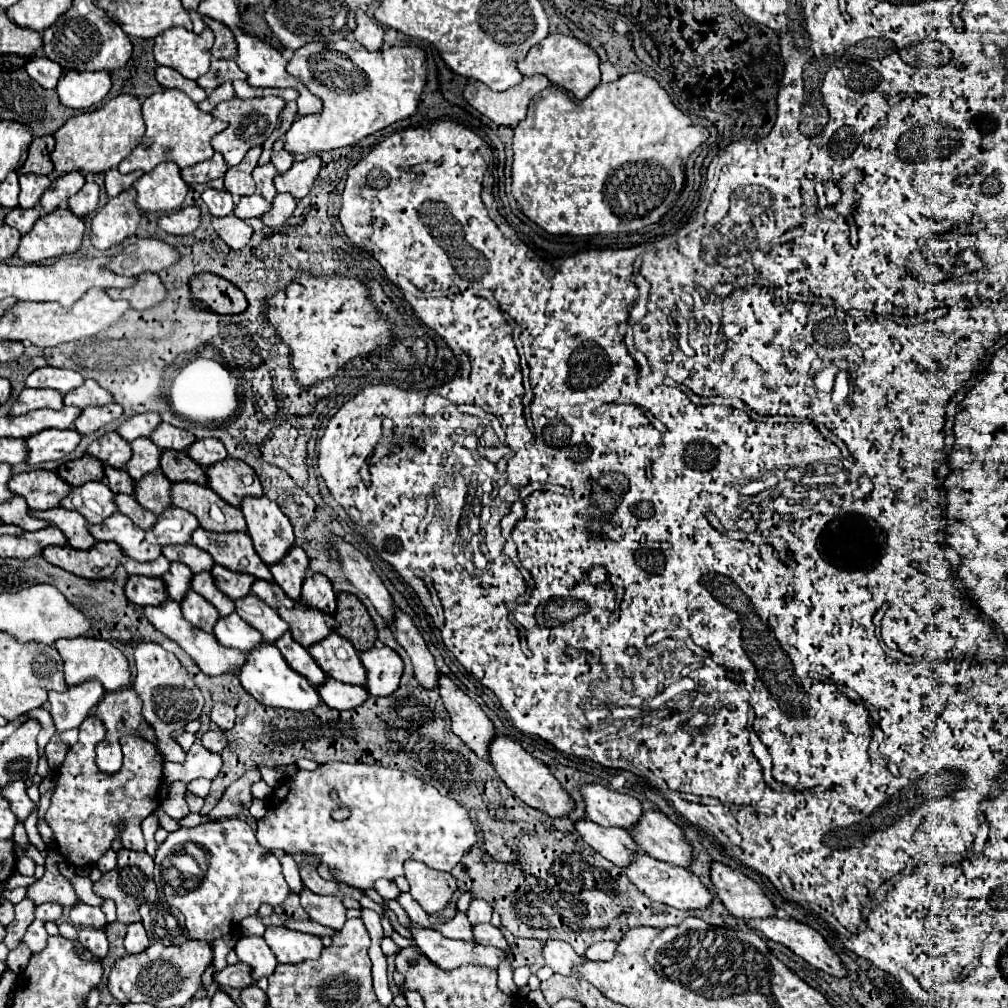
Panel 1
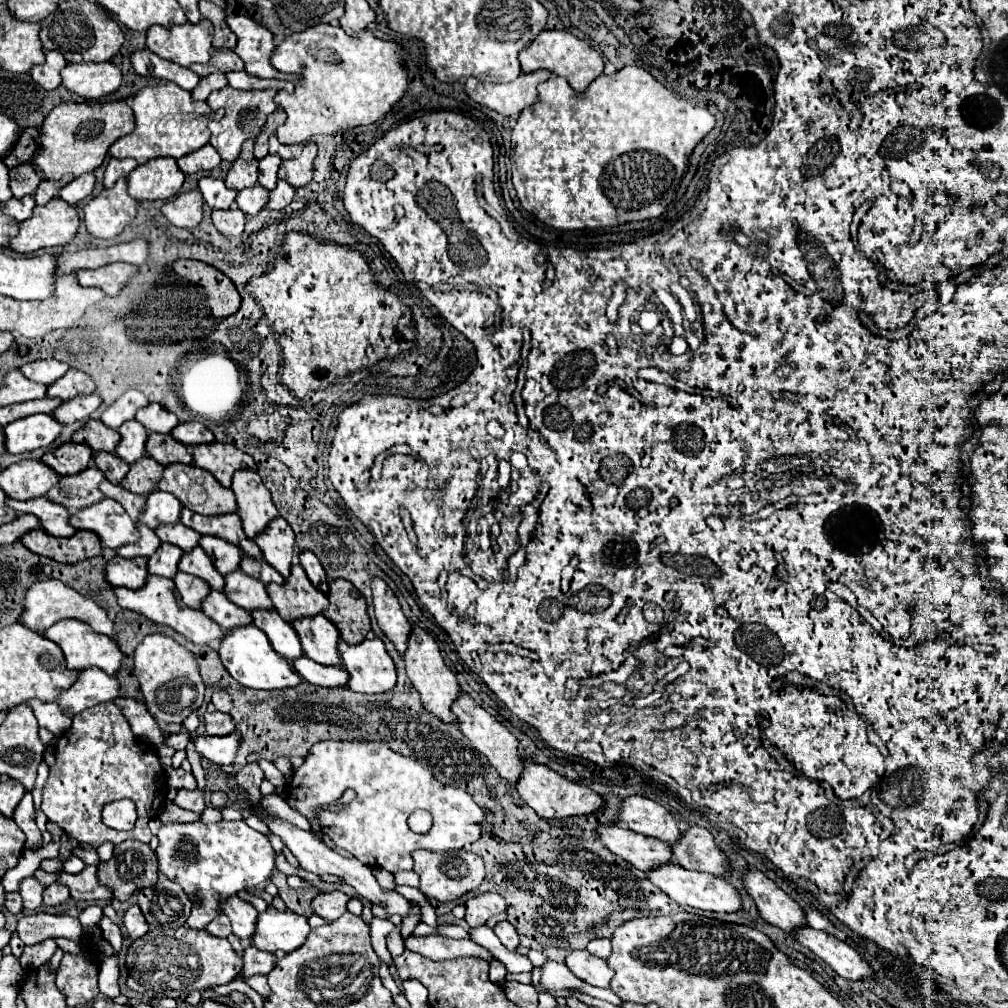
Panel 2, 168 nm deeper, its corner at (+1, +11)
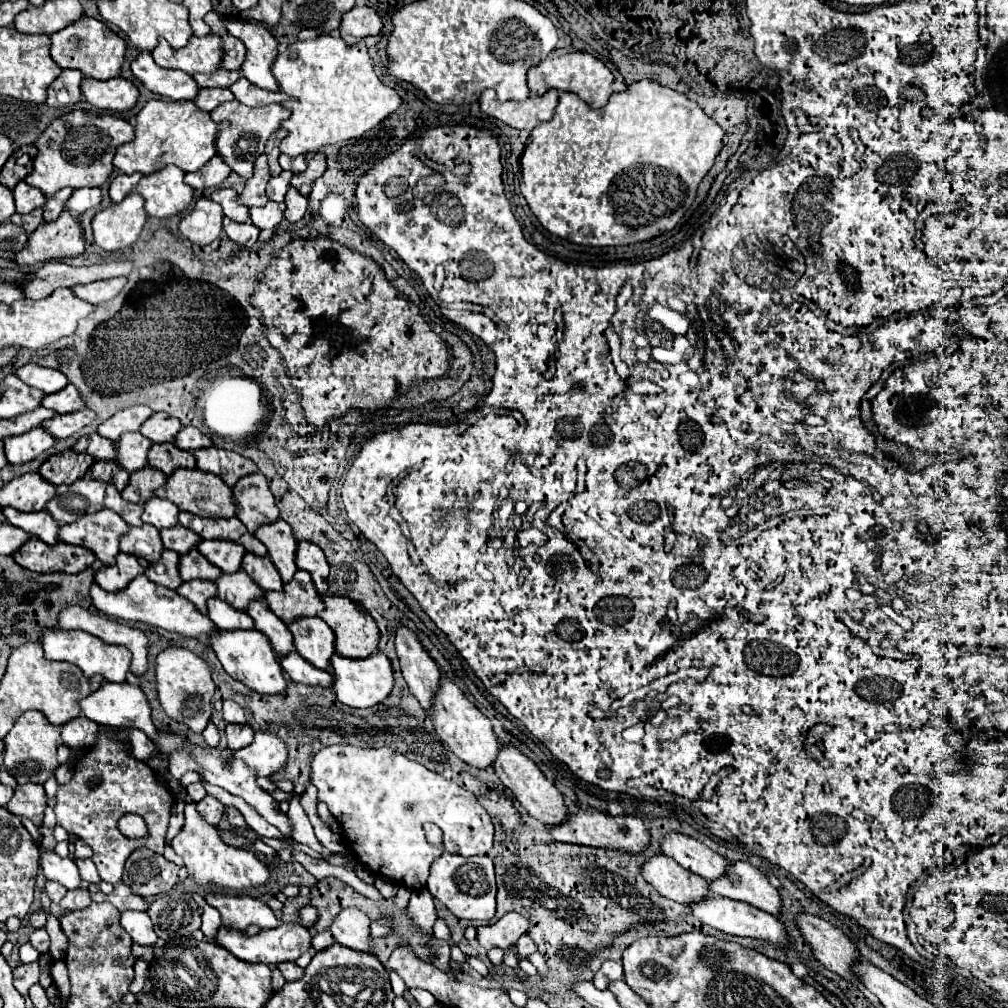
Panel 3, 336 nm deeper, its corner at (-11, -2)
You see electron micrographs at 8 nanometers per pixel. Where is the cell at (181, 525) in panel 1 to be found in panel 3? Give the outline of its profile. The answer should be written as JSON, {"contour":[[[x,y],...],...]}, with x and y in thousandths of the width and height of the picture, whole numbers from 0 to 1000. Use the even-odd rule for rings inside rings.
{"contour":[[[151,492],[145,500],[143,500],[143,510],[141,510],[141,516],[145,520],[151,520],[155,522],[157,526],[161,524],[171,524],[171,522],[177,522],[177,510],[179,510],[179,504],[167,496],[161,496],[157,492]]]}

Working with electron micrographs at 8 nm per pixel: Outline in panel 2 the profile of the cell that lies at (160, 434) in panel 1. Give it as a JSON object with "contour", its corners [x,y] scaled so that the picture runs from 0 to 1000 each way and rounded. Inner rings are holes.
{"contour":[[[149,400],[147,404],[141,404],[133,416],[153,430],[169,430],[177,420],[177,414],[157,400]]]}

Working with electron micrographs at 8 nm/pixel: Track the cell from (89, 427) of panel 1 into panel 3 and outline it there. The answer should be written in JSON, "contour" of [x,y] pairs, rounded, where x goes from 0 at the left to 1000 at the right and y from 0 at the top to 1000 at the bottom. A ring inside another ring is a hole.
{"contour":[[[85,405],[85,407],[77,407],[77,409],[69,409],[69,411],[56,411],[52,417],[42,419],[42,425],[48,427],[54,435],[62,437],[62,435],[67,435],[67,433],[79,429],[93,417],[95,417],[95,409]]]}

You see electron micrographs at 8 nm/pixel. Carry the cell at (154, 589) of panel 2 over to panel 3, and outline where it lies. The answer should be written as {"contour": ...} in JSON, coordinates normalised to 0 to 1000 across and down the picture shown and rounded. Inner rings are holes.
{"contour":[[[143,569],[135,571],[119,587],[103,587],[97,579],[93,579],[91,581],[91,597],[105,611],[115,611],[115,613],[125,615],[125,617],[129,617],[129,615],[131,617],[143,617],[143,619],[149,619],[149,621],[155,621],[155,623],[163,623],[167,627],[181,629],[185,633],[208,635],[210,629],[216,627],[214,619],[206,611],[198,609],[194,605],[194,601],[190,601],[190,597],[187,597],[185,593],[179,593],[175,589],[175,585],[169,585],[169,583],[163,583],[163,581],[157,581],[157,579],[149,577]]]}

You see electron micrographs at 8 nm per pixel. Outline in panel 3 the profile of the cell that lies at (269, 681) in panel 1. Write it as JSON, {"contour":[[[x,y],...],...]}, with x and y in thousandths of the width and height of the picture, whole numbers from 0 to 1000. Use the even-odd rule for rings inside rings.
{"contour":[[[230,625],[230,627],[216,627],[210,631],[208,637],[210,645],[214,647],[216,655],[220,657],[222,665],[232,673],[244,679],[248,685],[256,688],[278,688],[286,683],[286,677],[282,673],[278,651],[270,645],[266,633],[258,629],[256,625]]]}

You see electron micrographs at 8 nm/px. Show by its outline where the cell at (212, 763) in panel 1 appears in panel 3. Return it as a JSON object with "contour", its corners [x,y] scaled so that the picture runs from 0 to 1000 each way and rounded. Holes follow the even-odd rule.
{"contour":[[[254,726],[252,736],[244,742],[238,742],[232,746],[234,752],[242,754],[250,764],[254,764],[256,770],[268,770],[270,766],[278,764],[284,756],[284,738],[274,730],[266,726]]]}

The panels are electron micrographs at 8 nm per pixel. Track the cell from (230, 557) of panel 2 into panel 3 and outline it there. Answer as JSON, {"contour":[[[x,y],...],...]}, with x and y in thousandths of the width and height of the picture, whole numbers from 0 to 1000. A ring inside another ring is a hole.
{"contour":[[[200,536],[198,542],[194,544],[222,569],[232,569],[234,565],[238,565],[240,554],[244,550],[240,542],[234,542],[234,538],[222,538],[222,536]]]}

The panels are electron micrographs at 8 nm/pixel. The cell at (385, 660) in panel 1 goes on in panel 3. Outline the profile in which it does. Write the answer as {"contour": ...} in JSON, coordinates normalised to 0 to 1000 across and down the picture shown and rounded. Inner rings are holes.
{"contour":[[[371,647],[365,653],[341,653],[337,649],[329,651],[329,669],[331,669],[331,688],[335,694],[349,702],[367,702],[377,698],[381,692],[385,692],[385,687],[391,683],[391,667],[385,651],[379,647]]]}

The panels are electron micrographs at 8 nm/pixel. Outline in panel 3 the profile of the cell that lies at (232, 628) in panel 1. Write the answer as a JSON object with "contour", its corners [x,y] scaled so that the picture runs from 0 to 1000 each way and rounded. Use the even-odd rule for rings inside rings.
{"contour":[[[218,593],[206,595],[206,611],[216,621],[216,625],[250,625],[252,617],[244,607],[230,603]]]}

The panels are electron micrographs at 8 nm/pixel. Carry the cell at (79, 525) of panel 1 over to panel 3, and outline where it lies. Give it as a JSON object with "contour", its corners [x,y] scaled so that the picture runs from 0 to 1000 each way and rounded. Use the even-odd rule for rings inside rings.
{"contour":[[[4,504],[4,512],[12,522],[18,522],[32,532],[44,536],[46,540],[54,542],[58,538],[58,518],[46,508],[20,508],[14,504]]]}

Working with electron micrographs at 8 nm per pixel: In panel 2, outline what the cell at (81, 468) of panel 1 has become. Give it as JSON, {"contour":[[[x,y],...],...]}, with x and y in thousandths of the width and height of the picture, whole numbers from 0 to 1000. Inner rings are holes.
{"contour":[[[63,439],[42,451],[42,457],[58,471],[77,469],[87,463],[89,455],[91,455],[91,445],[87,441],[77,441],[77,439]]]}

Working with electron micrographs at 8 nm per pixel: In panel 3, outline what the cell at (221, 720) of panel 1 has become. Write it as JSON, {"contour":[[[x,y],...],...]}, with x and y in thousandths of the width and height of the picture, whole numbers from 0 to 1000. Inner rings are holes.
{"contour":[[[224,694],[224,696],[222,696],[220,710],[222,710],[222,714],[228,716],[228,718],[242,718],[242,716],[244,716],[244,708],[242,708],[240,700],[236,700],[236,698],[230,696],[230,694]]]}

